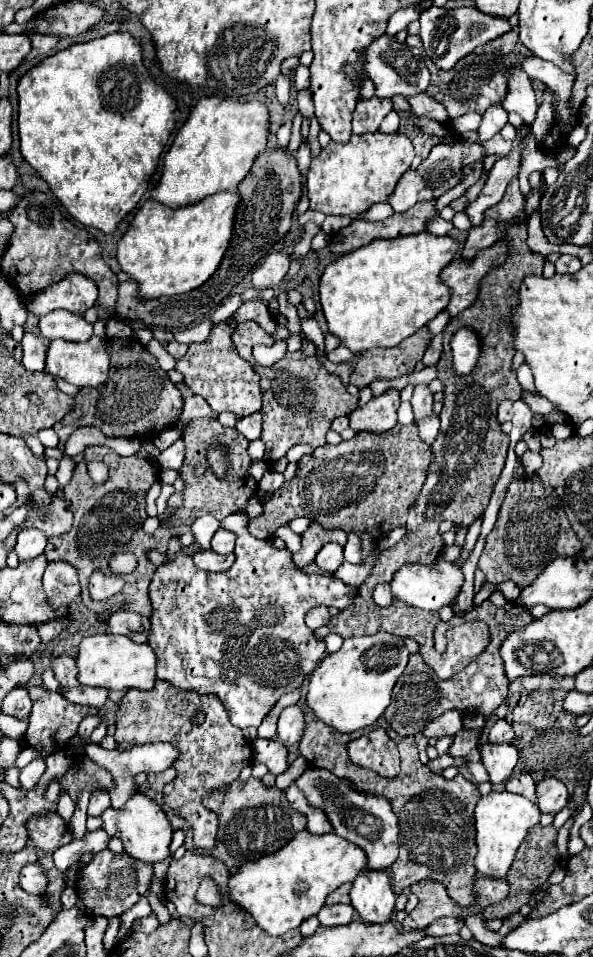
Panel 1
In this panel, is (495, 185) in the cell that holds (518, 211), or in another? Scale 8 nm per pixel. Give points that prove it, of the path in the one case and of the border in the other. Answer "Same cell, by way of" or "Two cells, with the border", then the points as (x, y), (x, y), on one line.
Two cells, with the border (485, 218), (486, 211), (502, 200), (508, 188), (508, 183), (511, 183), (513, 178), (518, 178)

